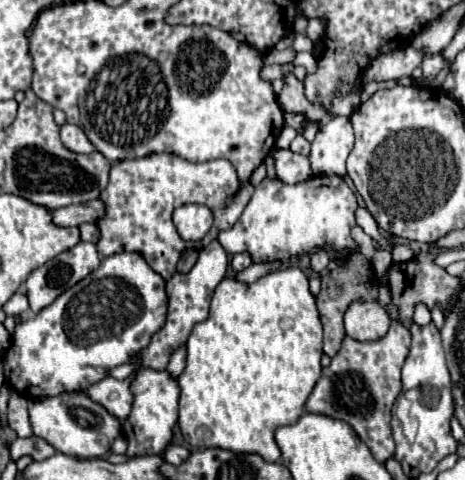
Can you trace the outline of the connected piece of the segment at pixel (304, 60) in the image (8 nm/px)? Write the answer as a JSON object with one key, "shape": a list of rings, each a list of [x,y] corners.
{"shape":[[[296,52],[294,56],[294,66],[304,66],[308,74],[314,72],[314,66],[316,66],[316,58],[310,54],[310,52]]]}

